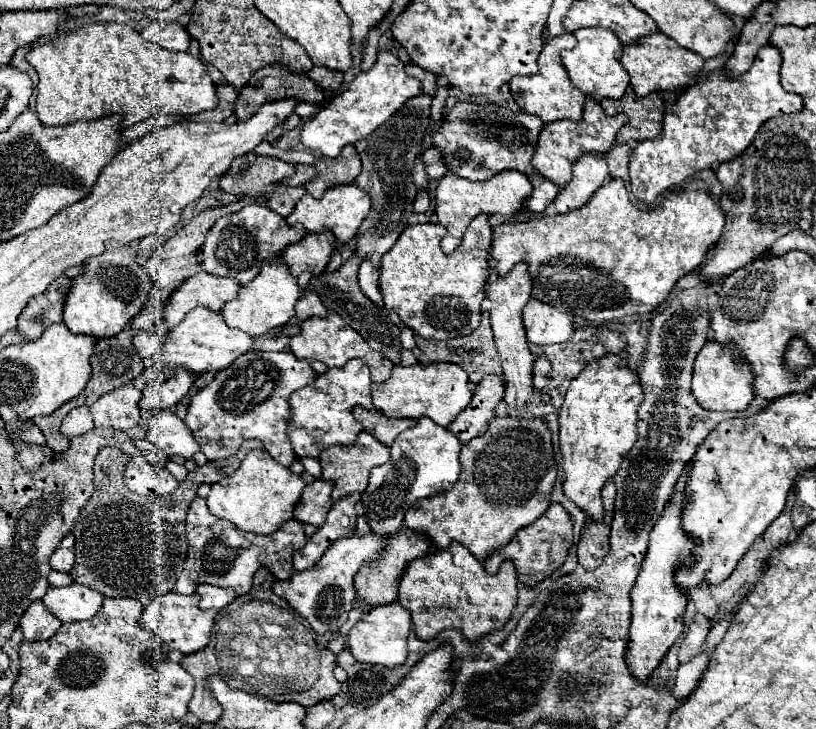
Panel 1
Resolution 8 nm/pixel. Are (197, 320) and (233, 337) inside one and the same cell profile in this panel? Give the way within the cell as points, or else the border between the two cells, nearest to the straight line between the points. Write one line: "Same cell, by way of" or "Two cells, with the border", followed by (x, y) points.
Same cell, by way of (223, 342)

